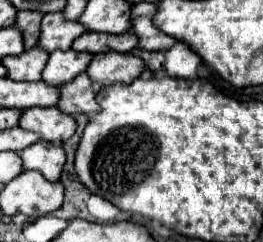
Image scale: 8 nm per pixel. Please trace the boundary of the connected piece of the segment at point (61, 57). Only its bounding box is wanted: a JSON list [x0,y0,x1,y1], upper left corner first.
[42,50,92,84]

